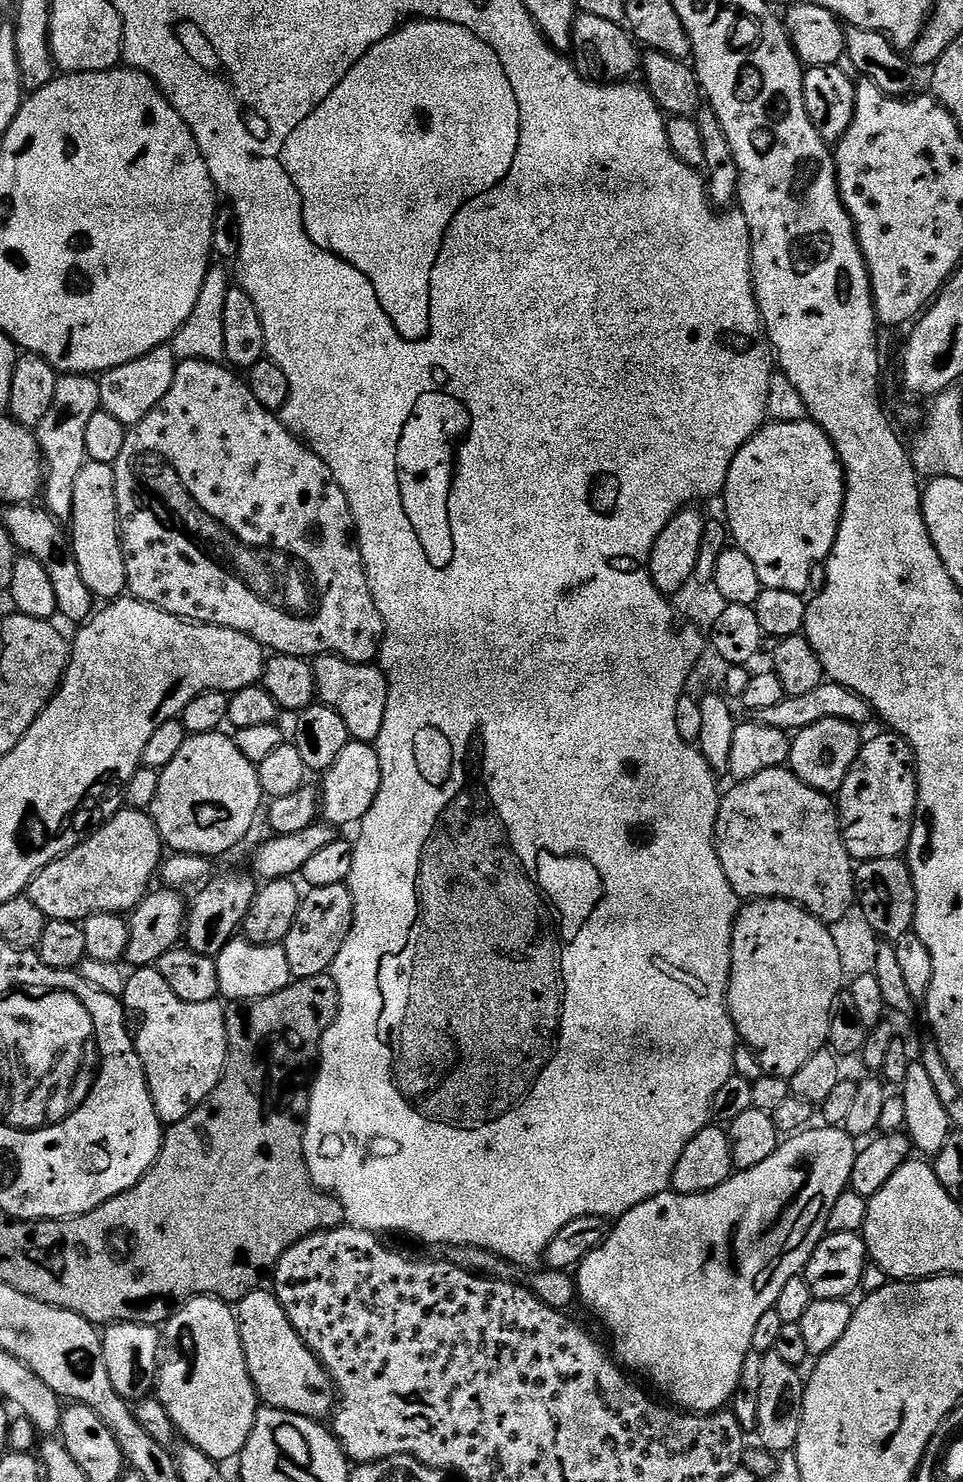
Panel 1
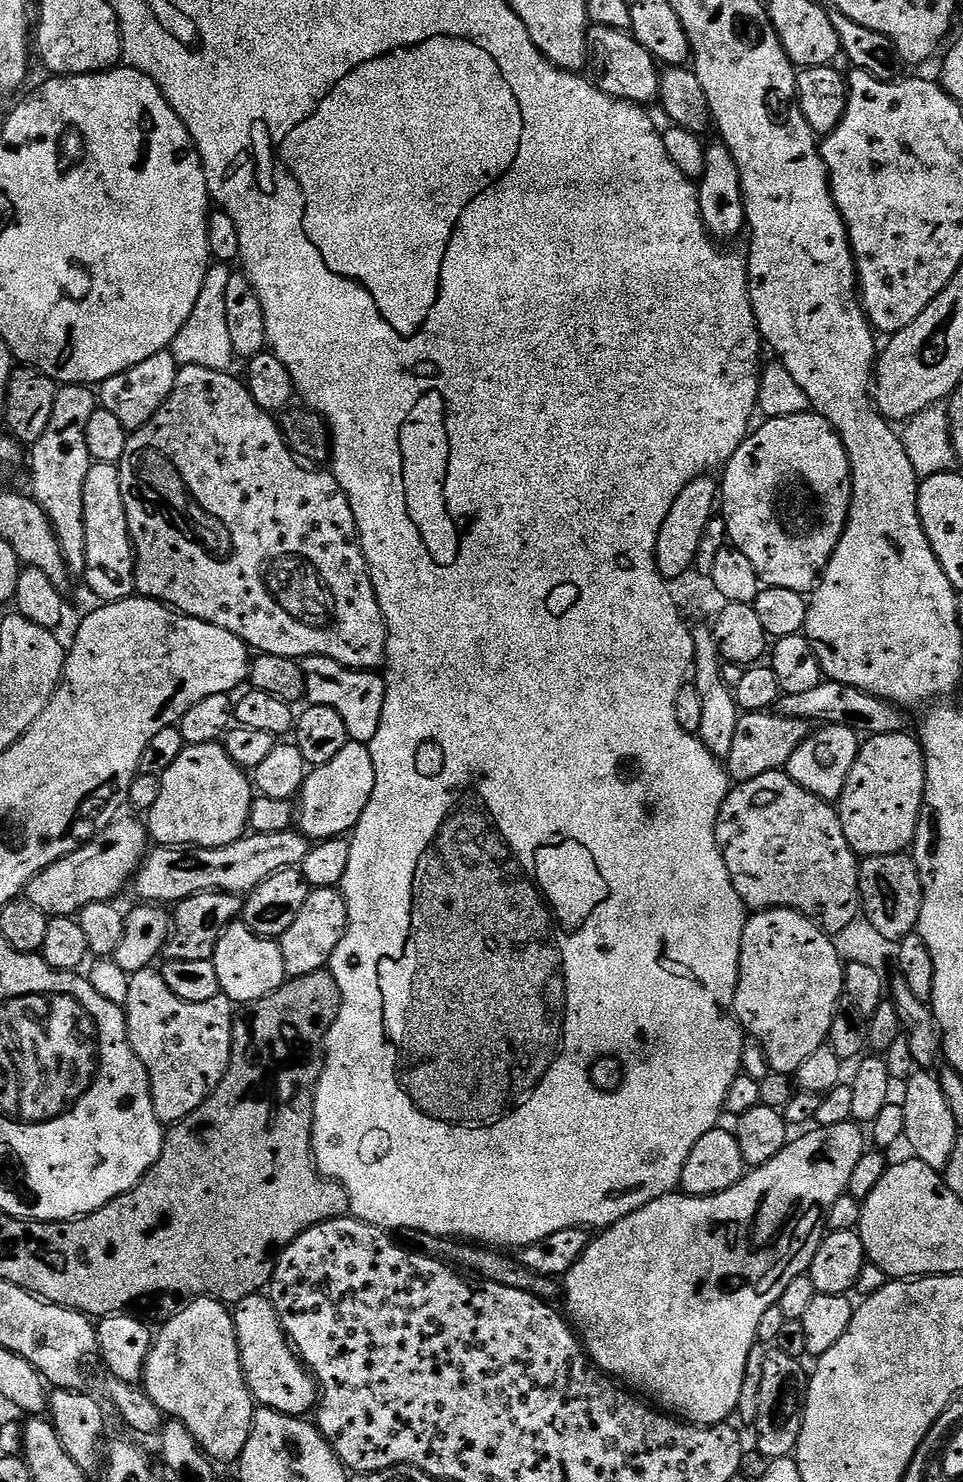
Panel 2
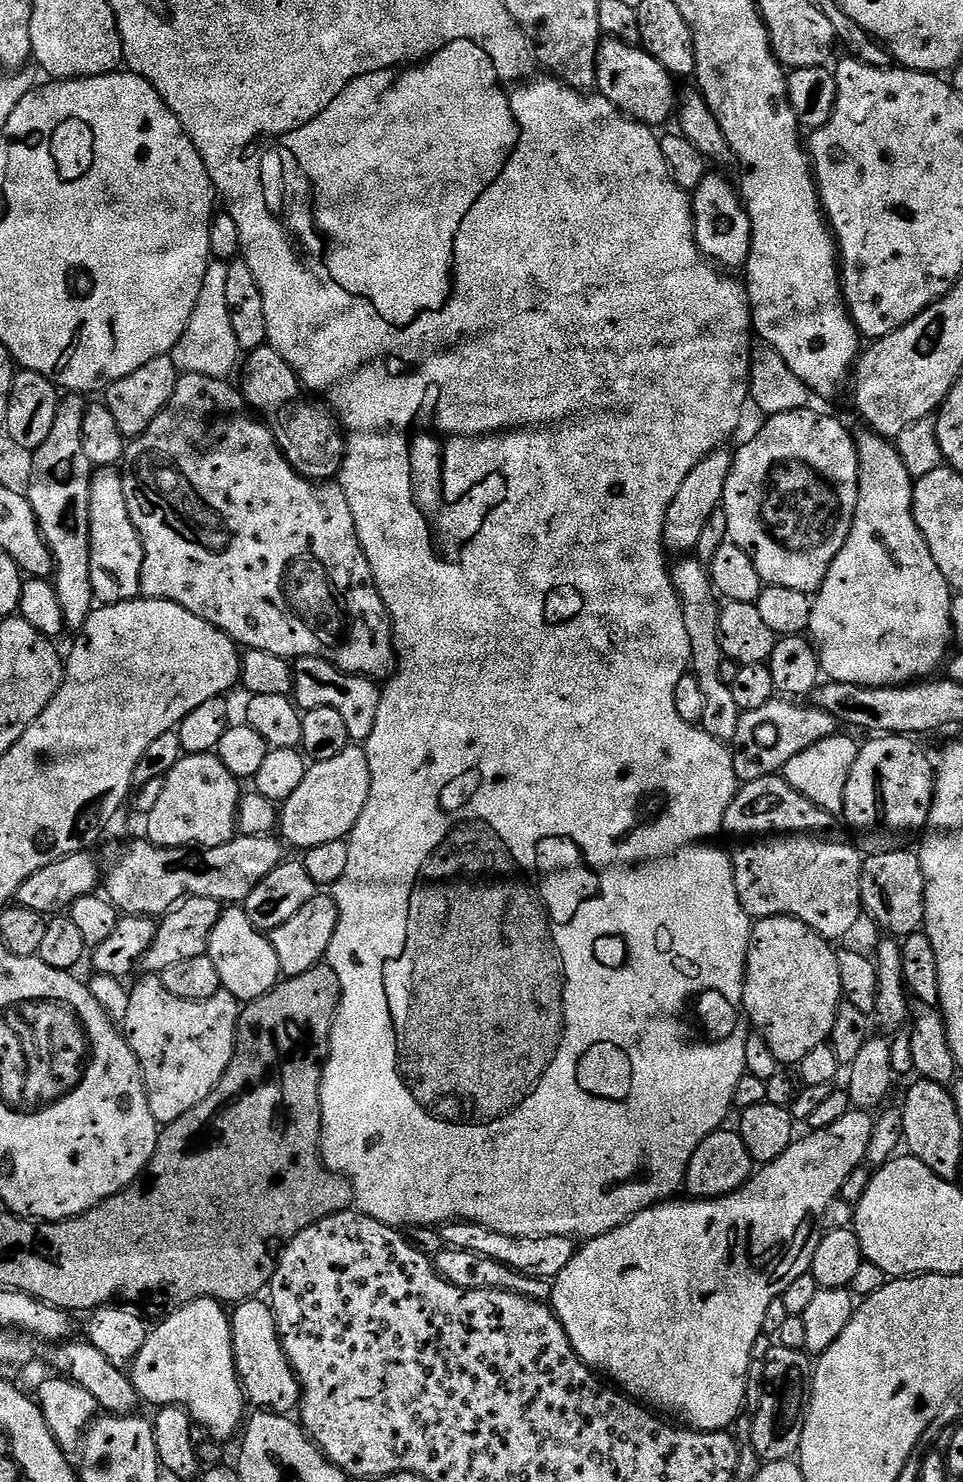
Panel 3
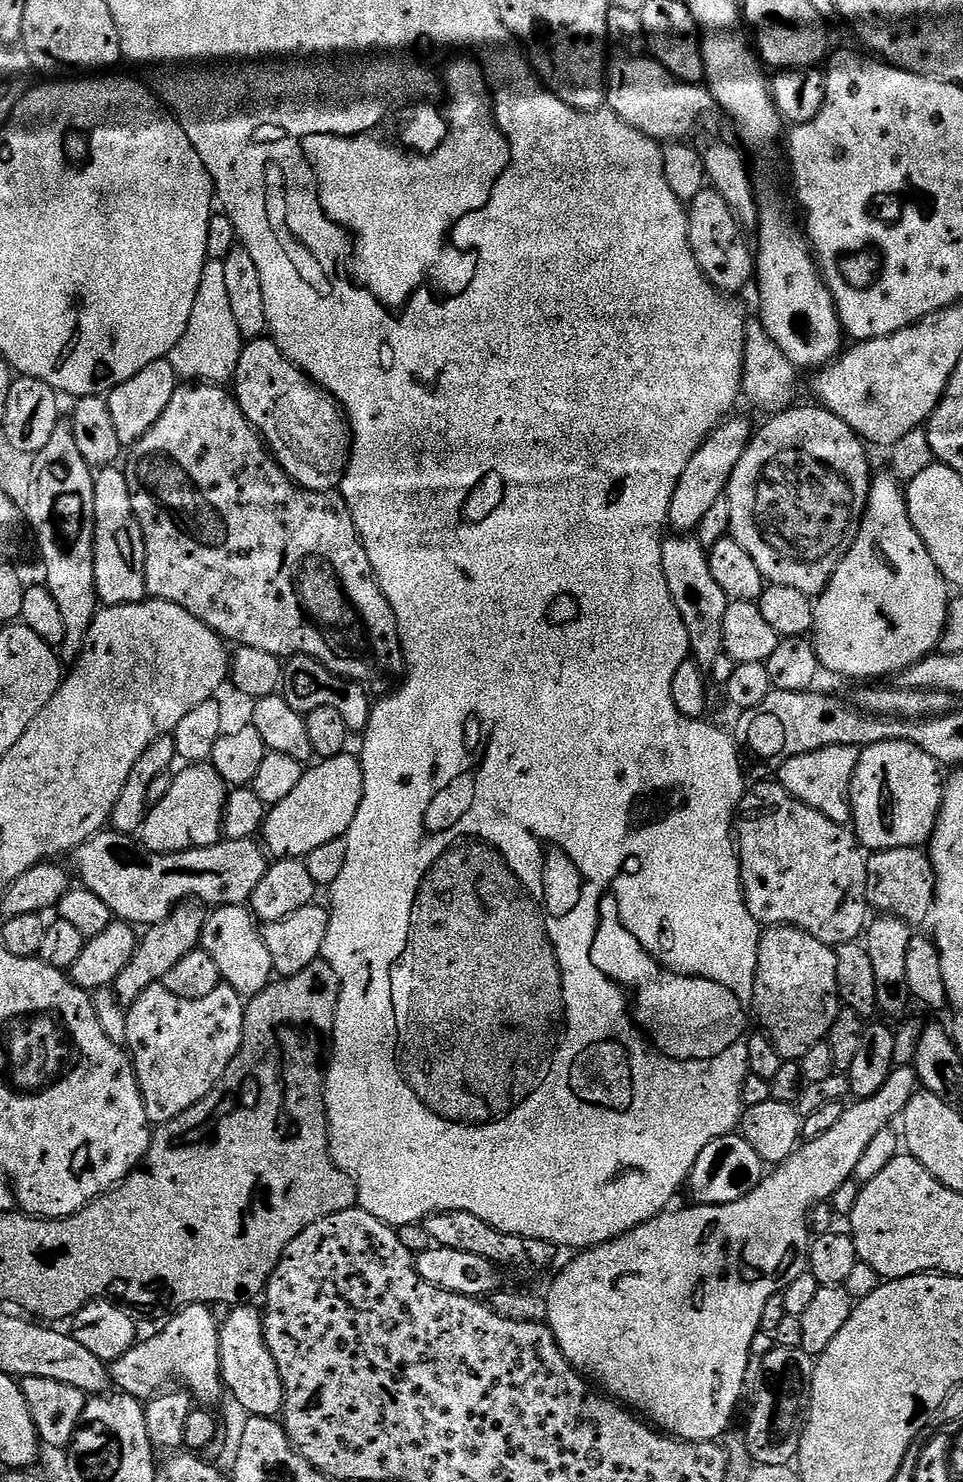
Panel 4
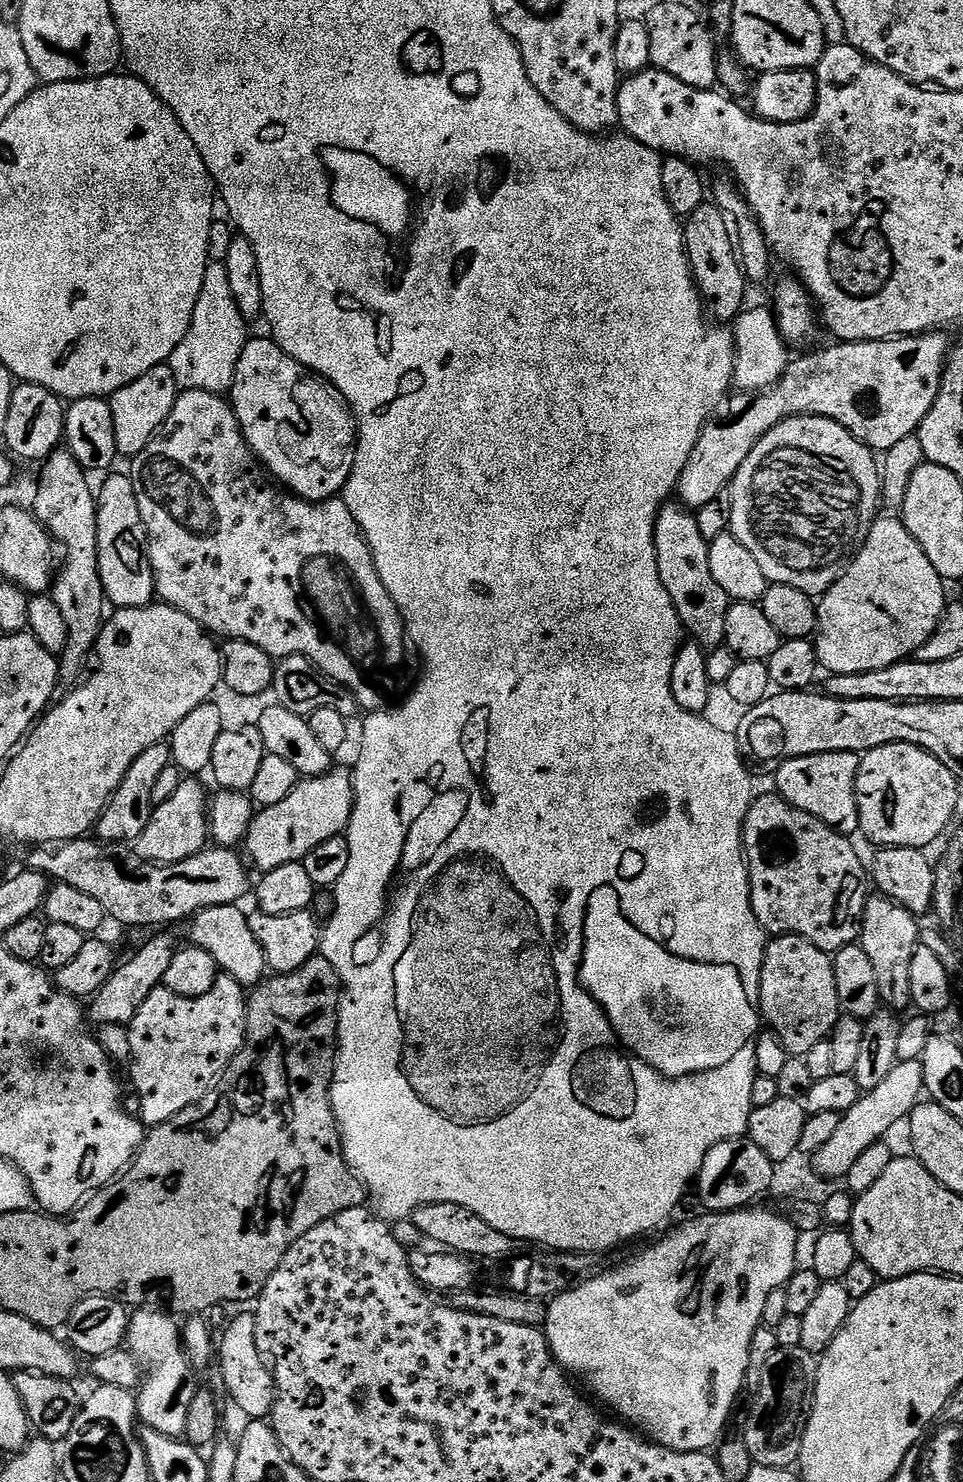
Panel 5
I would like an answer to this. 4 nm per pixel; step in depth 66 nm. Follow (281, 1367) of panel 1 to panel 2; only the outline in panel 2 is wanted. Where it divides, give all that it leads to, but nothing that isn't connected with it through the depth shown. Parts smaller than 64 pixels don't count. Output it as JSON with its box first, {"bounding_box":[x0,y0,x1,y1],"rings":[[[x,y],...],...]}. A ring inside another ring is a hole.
{"bounding_box":[234,1294,318,1417],"rings":[[[264,1294],[242,1298],[234,1306],[234,1319],[244,1381],[252,1391],[253,1401],[287,1416],[307,1417],[318,1403],[318,1385],[284,1335],[271,1299]]]}

